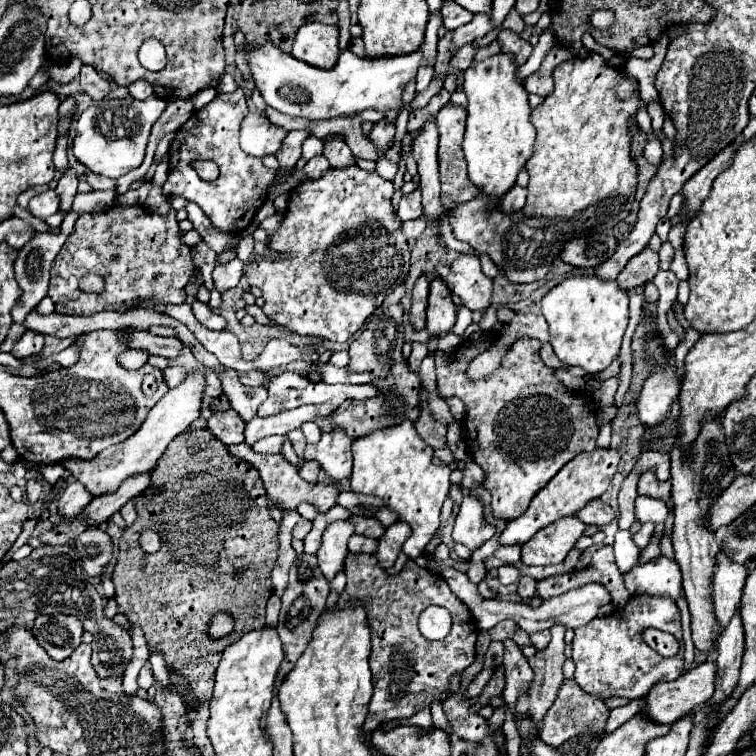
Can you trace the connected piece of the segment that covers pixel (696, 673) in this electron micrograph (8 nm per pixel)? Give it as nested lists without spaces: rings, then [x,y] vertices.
[[[703,662],[703,664],[693,666],[689,672],[681,674],[673,682],[657,682],[657,686],[653,686],[653,690],[649,690],[649,694],[647,694],[647,704],[645,704],[643,712],[659,724],[673,724],[677,720],[681,720],[685,714],[689,714],[709,702],[709,698],[715,692],[715,676],[717,676],[717,666],[713,662]]]

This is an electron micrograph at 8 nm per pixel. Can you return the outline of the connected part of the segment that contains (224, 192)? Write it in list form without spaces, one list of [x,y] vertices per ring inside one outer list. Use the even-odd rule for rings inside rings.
[[[241,88],[233,94],[219,92],[207,106],[197,110],[177,130],[171,142],[169,178],[163,184],[163,192],[173,192],[175,196],[193,200],[219,232],[229,234],[239,234],[253,222],[257,210],[267,200],[267,186],[275,176],[275,172],[265,168],[259,158],[245,154],[239,146],[239,128],[247,112],[247,98]],[[197,160],[213,160],[219,166],[219,178],[213,182],[201,180],[191,166],[191,162]]]

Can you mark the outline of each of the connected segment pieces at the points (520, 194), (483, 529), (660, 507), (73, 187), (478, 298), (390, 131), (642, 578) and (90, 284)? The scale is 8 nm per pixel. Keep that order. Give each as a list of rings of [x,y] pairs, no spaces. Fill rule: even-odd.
[[[519,184],[511,186],[509,192],[505,192],[501,196],[501,208],[505,212],[513,212],[513,210],[521,210],[525,206],[525,198],[527,198],[527,190]]]
[[[465,496],[463,504],[459,508],[459,514],[455,518],[453,526],[453,540],[467,546],[471,552],[475,552],[485,540],[489,540],[495,534],[495,528],[485,524],[483,520],[483,506],[477,498]]]
[[[637,496],[637,500],[635,500],[635,520],[639,524],[645,524],[645,522],[661,524],[669,518],[669,514],[671,514],[669,506],[659,498]]]
[[[67,168],[61,174],[55,192],[61,198],[61,212],[69,212],[71,204],[73,204],[73,196],[77,194],[77,172],[75,172],[75,168]]]
[[[459,254],[449,266],[445,282],[471,310],[485,310],[489,306],[493,280],[481,272],[477,254]]]
[[[381,120],[373,126],[373,144],[381,146],[381,148],[387,148],[387,144],[395,138],[395,126]]]
[[[655,556],[645,564],[633,566],[629,574],[623,574],[623,584],[631,596],[669,596],[673,602],[683,592],[679,564],[667,556]]]
[[[87,274],[81,278],[81,290],[85,292],[99,292],[103,290],[103,280],[99,274]]]

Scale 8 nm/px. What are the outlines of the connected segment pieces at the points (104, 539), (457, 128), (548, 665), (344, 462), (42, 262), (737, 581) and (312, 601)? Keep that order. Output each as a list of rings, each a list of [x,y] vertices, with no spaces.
[[[97,528],[85,530],[77,538],[75,550],[81,560],[83,570],[89,576],[101,576],[113,560],[113,542],[107,536],[107,532],[99,532]]]
[[[445,104],[437,116],[437,128],[439,128],[439,178],[441,178],[441,206],[451,212],[455,210],[459,204],[469,202],[473,198],[477,198],[481,194],[479,186],[473,186],[473,182],[469,182],[467,178],[467,164],[463,158],[463,150],[461,150],[461,142],[463,142],[463,134],[465,134],[465,120],[467,120],[467,110],[461,106],[453,106],[453,104]]]
[[[551,626],[551,642],[547,648],[539,650],[533,658],[529,658],[529,666],[535,672],[533,686],[527,696],[519,698],[517,714],[531,714],[539,724],[557,692],[563,684],[563,662],[565,662],[565,626]]]
[[[343,430],[325,432],[317,446],[307,446],[305,456],[307,460],[317,460],[333,484],[341,484],[351,478],[351,442],[353,438],[349,438]]]
[[[71,212],[65,216],[63,224],[57,228],[57,230],[49,230],[49,232],[35,232],[33,238],[23,246],[19,248],[19,254],[17,254],[17,260],[15,260],[15,280],[17,284],[21,286],[23,290],[23,296],[21,296],[21,304],[17,304],[13,308],[13,320],[15,322],[23,322],[25,316],[47,296],[47,288],[49,288],[49,270],[51,270],[51,264],[55,260],[55,256],[59,254],[61,246],[65,244],[67,240],[67,234],[73,230],[73,224],[77,220],[79,214]]]
[[[723,554],[717,558],[717,570],[713,574],[713,608],[721,628],[729,624],[741,602],[743,586],[747,578],[747,566],[729,562]]]
[[[301,554],[297,556],[293,568],[289,570],[289,584],[281,596],[281,614],[279,614],[279,624],[277,624],[277,632],[279,638],[283,642],[283,652],[285,652],[285,660],[281,662],[281,668],[277,672],[277,680],[275,680],[275,690],[283,684],[285,676],[289,674],[289,670],[295,666],[295,662],[299,660],[299,656],[305,652],[311,634],[319,622],[321,612],[325,610],[325,600],[329,596],[329,582],[325,580],[325,576],[321,574],[319,566],[317,566],[317,556],[313,554]]]

